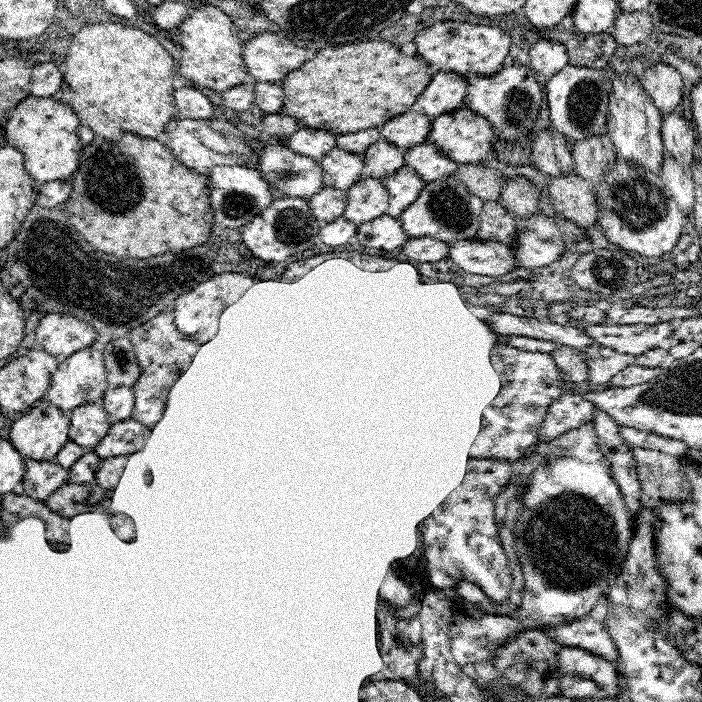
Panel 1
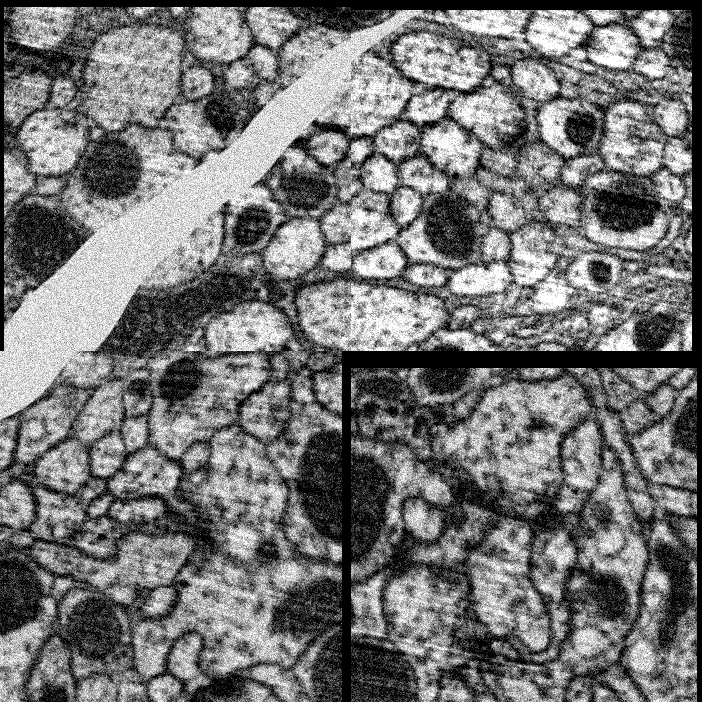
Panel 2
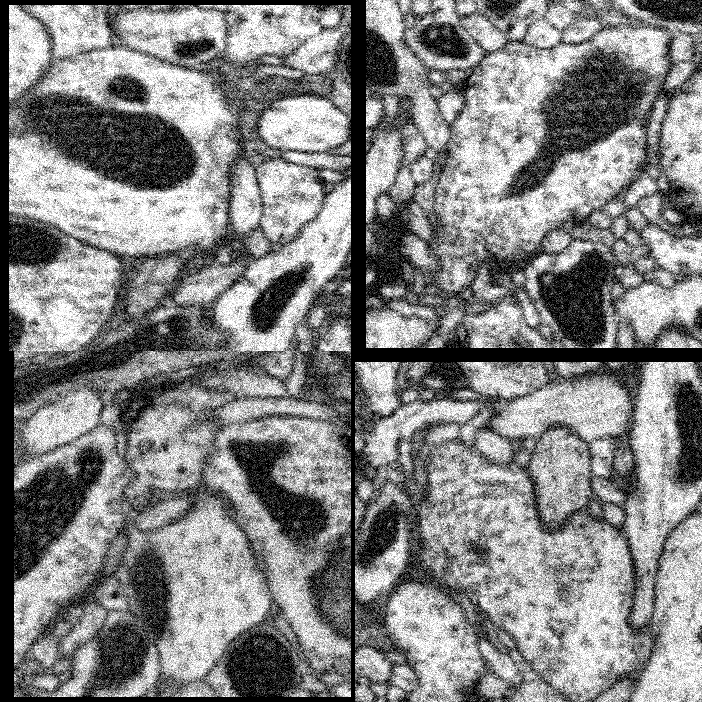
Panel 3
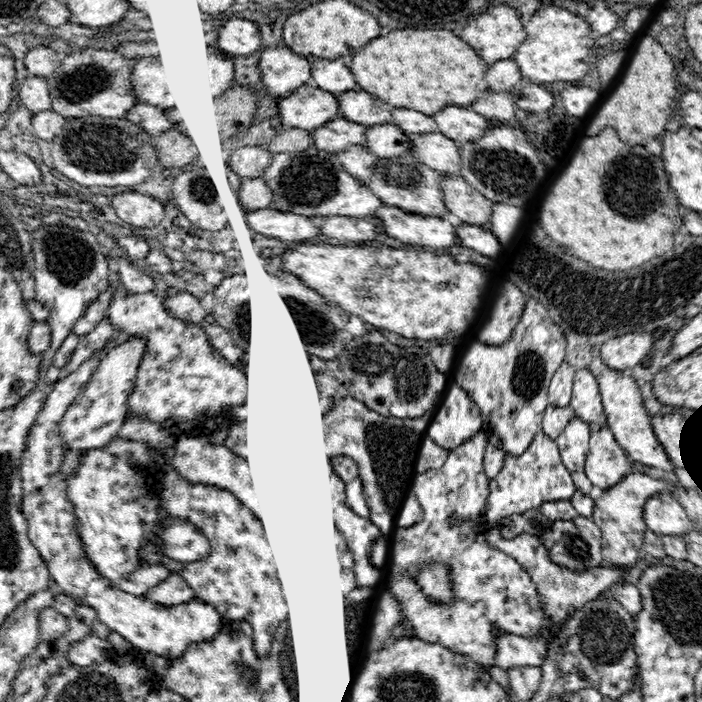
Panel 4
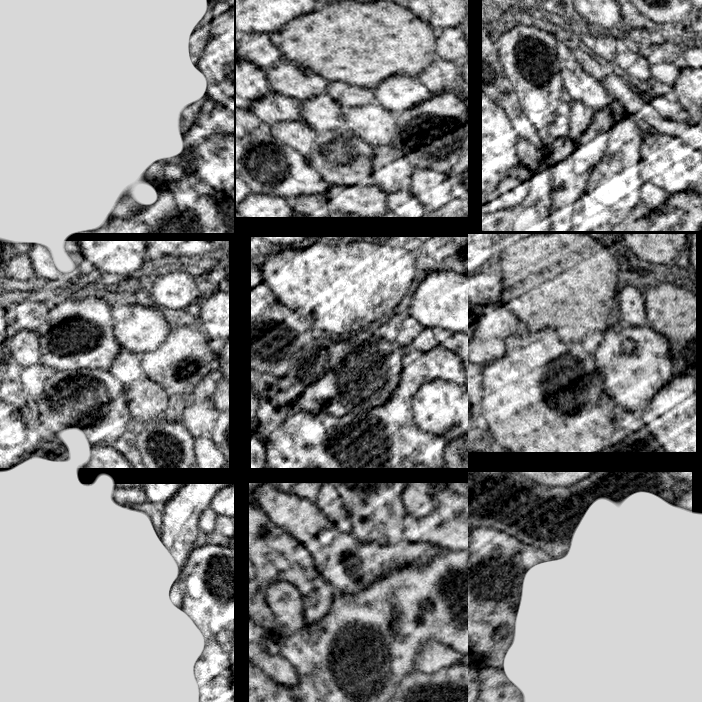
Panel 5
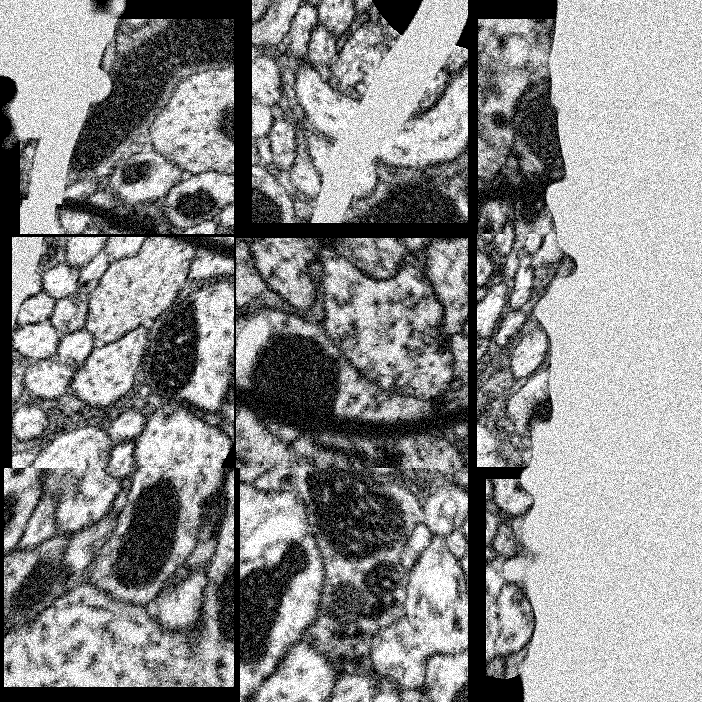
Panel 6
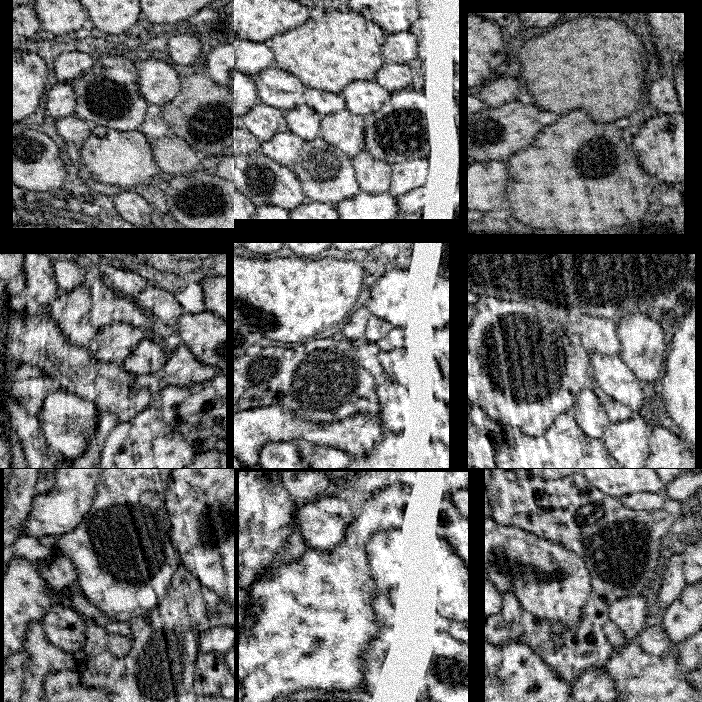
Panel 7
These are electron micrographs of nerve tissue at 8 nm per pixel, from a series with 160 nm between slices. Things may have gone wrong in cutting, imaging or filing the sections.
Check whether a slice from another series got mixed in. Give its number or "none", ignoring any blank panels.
3

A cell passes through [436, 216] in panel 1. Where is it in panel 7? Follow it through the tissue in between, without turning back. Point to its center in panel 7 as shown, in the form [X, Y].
[263, 181]

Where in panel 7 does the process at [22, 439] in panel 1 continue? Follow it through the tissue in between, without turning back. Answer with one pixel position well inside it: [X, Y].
[670, 461]

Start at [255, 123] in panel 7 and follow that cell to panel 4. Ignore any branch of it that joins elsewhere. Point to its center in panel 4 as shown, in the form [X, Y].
[341, 133]

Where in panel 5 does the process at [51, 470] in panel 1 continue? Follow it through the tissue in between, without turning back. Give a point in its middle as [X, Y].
[180, 519]

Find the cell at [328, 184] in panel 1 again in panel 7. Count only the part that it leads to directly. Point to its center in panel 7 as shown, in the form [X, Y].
[347, 131]

